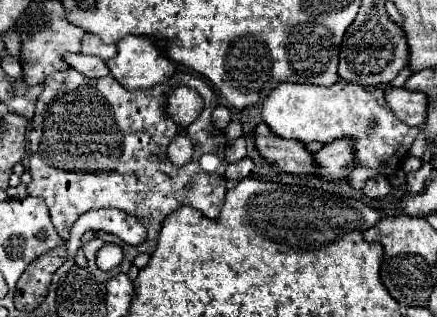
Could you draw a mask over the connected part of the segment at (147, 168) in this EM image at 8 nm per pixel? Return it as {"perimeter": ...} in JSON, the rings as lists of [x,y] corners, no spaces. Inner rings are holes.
{"perimeter":[[[76,70],[54,72],[44,80],[44,90],[30,122],[28,172],[32,174],[32,182],[28,186],[28,194],[38,196],[48,204],[52,224],[56,232],[64,236],[68,236],[78,216],[94,208],[124,210],[136,216],[148,230],[146,240],[138,246],[118,240],[124,250],[124,260],[110,272],[94,270],[94,250],[90,250],[88,270],[98,282],[108,282],[116,274],[128,274],[136,254],[152,254],[156,250],[158,230],[162,228],[164,218],[176,208],[188,204],[208,218],[216,218],[220,214],[226,196],[226,160],[220,160],[220,166],[214,172],[198,168],[198,154],[214,152],[218,158],[224,158],[226,136],[214,130],[210,120],[216,100],[216,90],[202,76],[192,72],[176,72],[166,84],[134,92],[120,86],[114,76],[88,78]],[[176,76],[184,76],[184,86],[200,90],[200,96],[206,100],[204,112],[186,128],[180,128],[166,112],[170,90],[180,84]],[[178,132],[186,132],[196,150],[196,156],[184,166],[174,166],[166,154],[168,144]]]}

